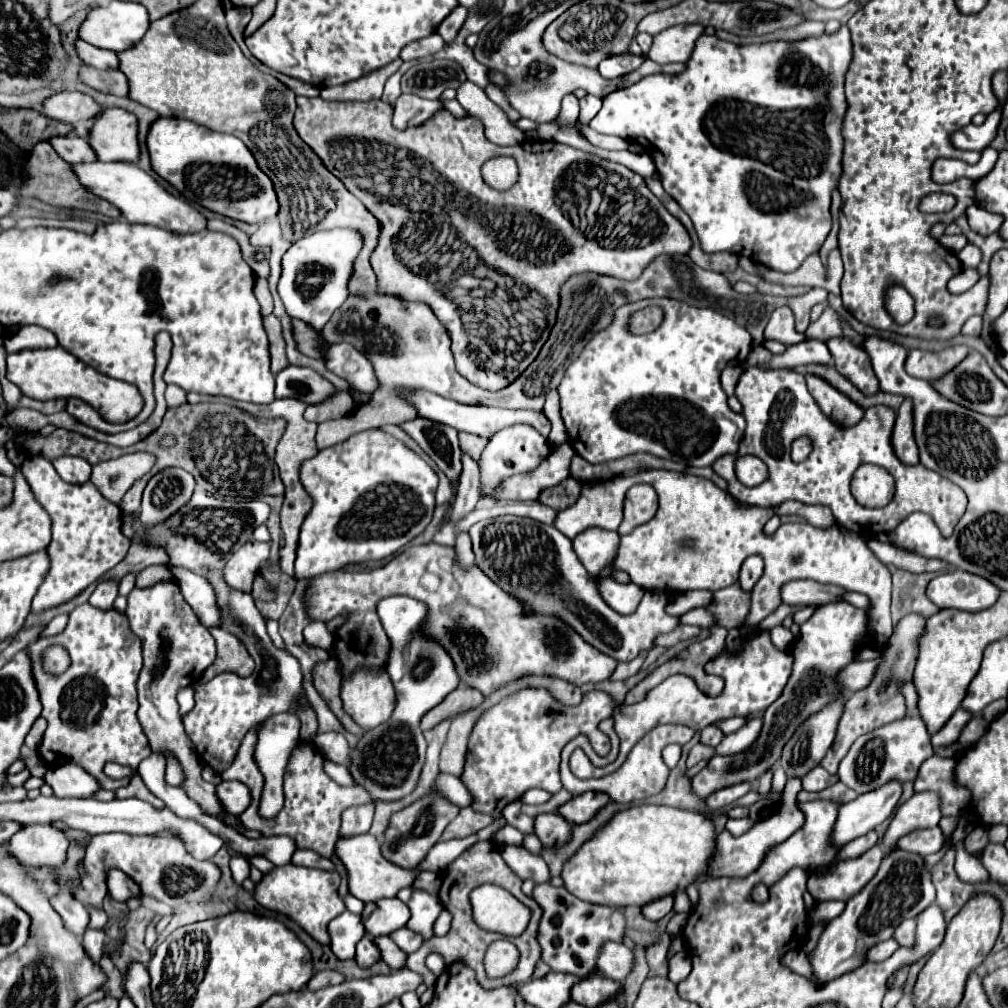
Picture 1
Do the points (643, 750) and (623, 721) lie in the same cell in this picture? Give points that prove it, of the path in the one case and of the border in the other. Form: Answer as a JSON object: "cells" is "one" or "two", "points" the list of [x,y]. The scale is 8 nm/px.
{"cells":"two","points":[[597,779],[616,772],[624,765],[633,746],[655,726],[682,724],[683,726],[689,726],[694,731]]}

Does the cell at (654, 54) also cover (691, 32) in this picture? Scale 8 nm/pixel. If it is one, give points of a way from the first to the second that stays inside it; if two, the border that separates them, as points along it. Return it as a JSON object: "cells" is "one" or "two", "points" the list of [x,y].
{"cells":"one","points":[[682,43]]}

